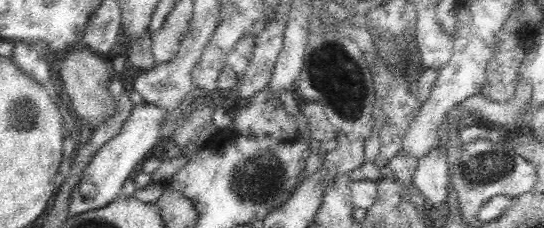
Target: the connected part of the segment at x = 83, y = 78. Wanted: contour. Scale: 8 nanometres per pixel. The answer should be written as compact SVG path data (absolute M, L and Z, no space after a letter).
M88 47L72 49L60 63L60 79L64 83L66 93L70 95L68 99L72 99L72 105L80 115L78 121L82 119L82 123L87 124L92 129L113 115L117 106L117 101L114 100L114 96L110 94L109 90L112 78L108 76L108 69L106 61L103 61L96 52Z

